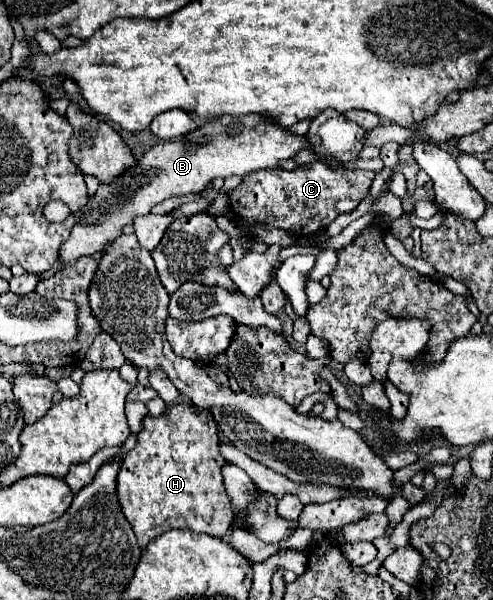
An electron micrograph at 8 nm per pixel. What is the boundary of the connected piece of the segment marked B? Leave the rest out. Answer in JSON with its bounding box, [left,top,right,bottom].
[60,116,306,264]

